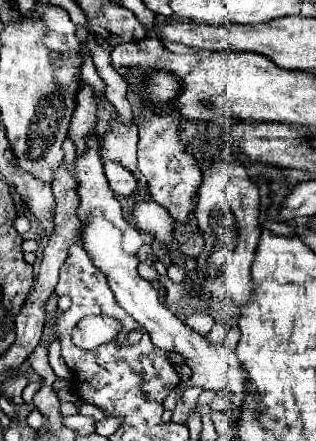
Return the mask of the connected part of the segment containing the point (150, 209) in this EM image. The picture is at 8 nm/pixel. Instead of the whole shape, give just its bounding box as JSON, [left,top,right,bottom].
[133,201,173,243]

